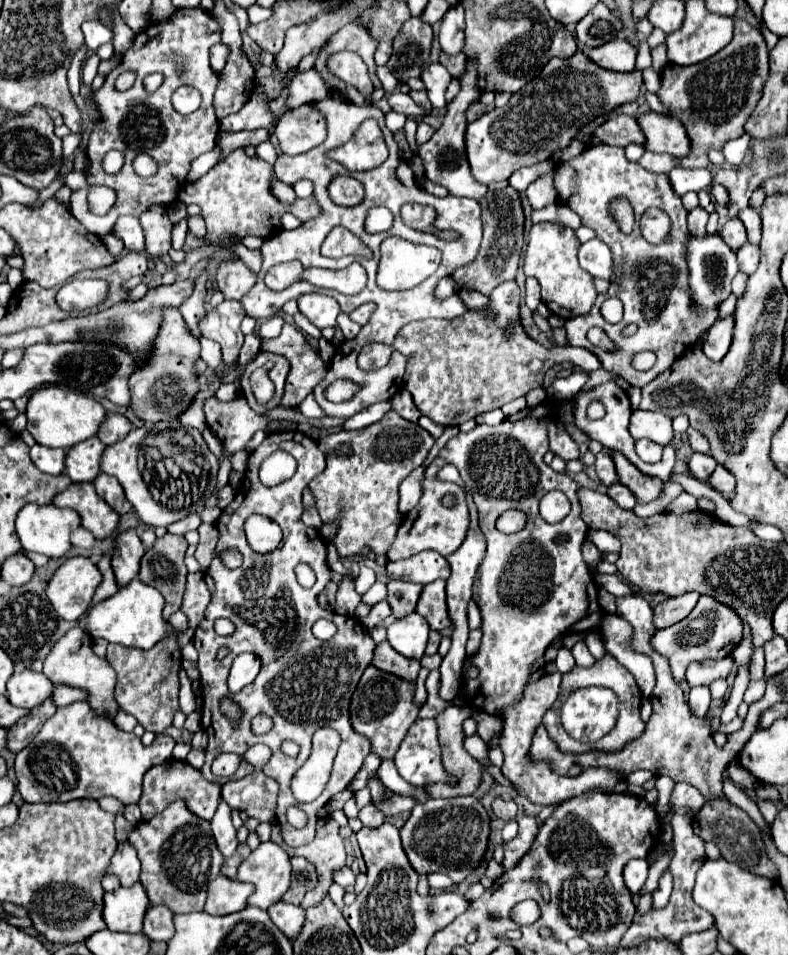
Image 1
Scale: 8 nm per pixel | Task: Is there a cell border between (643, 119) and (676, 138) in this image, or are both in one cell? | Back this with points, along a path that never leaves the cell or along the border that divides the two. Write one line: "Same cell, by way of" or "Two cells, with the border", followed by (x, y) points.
Same cell, by way of (657, 123)

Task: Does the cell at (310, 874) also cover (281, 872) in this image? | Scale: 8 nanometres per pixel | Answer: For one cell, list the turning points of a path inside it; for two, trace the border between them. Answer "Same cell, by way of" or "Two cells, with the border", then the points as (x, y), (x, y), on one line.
Two cells, with the border (282, 901), (282, 897), (285, 895), (285, 892), (287, 892), (287, 890), (290, 888), (290, 879), (292, 874), (292, 864), (290, 857)

